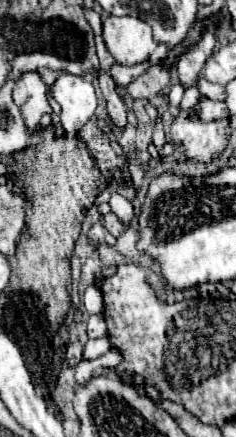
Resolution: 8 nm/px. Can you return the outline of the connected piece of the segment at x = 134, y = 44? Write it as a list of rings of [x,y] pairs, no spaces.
[[[108,16],[104,20],[104,42],[116,62],[126,66],[144,62],[158,46],[150,24],[134,16]]]

